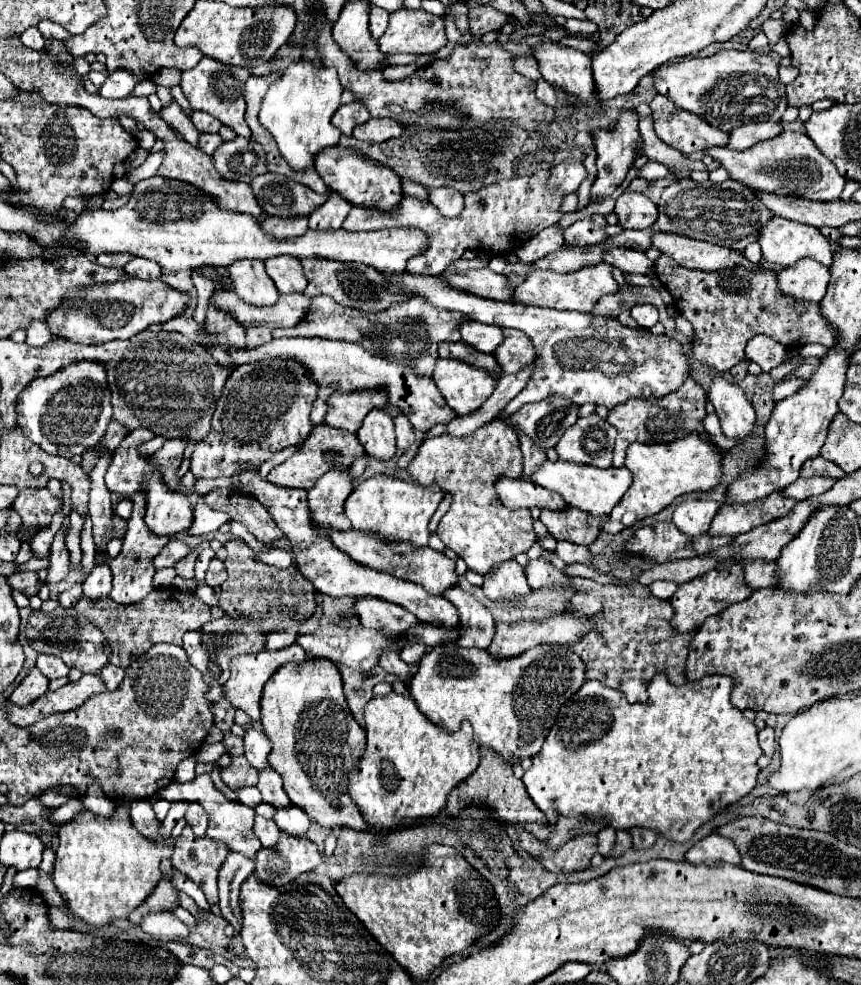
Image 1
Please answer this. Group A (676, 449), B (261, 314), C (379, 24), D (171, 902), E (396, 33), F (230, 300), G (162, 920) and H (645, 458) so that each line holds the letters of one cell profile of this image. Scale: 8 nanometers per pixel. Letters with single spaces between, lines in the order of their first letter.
A H
B F
C
D
E
G

